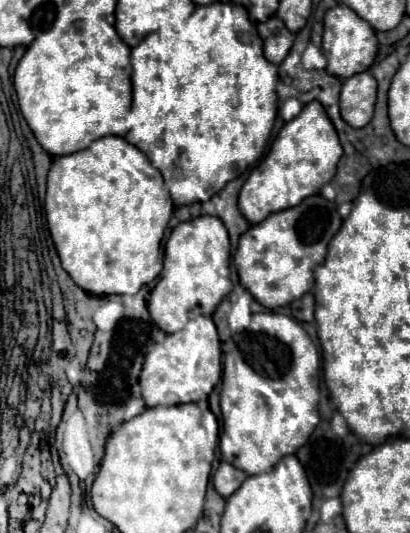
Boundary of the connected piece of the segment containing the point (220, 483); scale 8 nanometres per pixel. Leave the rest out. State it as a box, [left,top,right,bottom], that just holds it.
[213,462,247,498]

